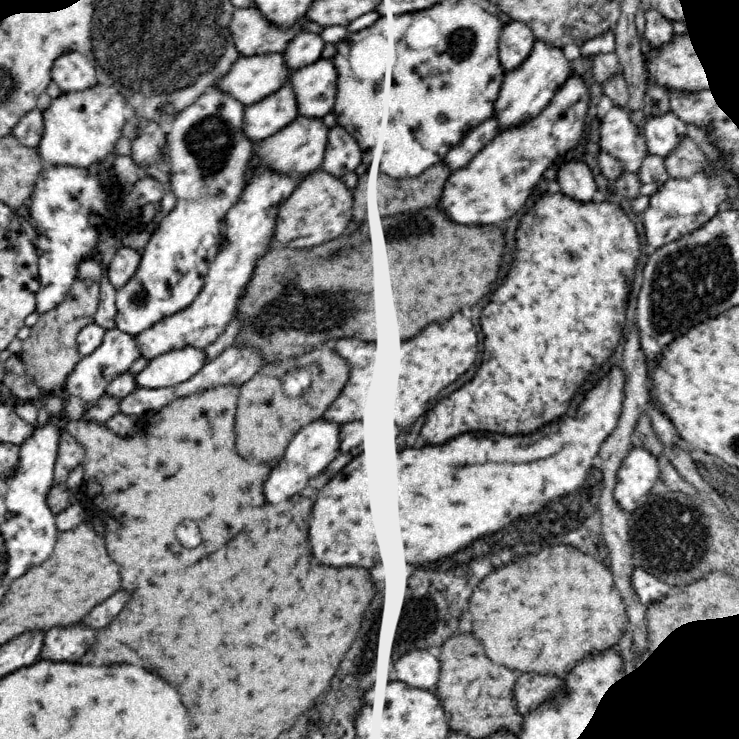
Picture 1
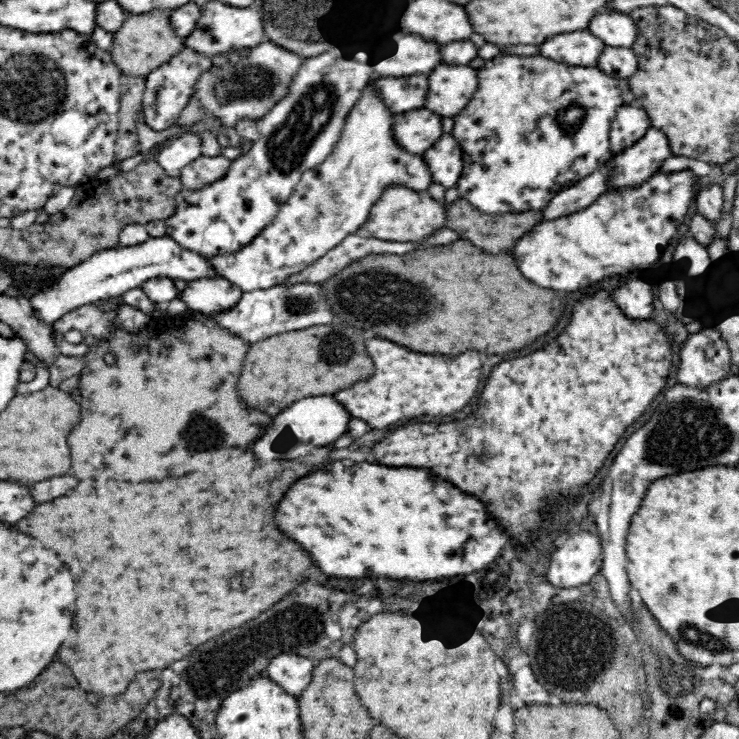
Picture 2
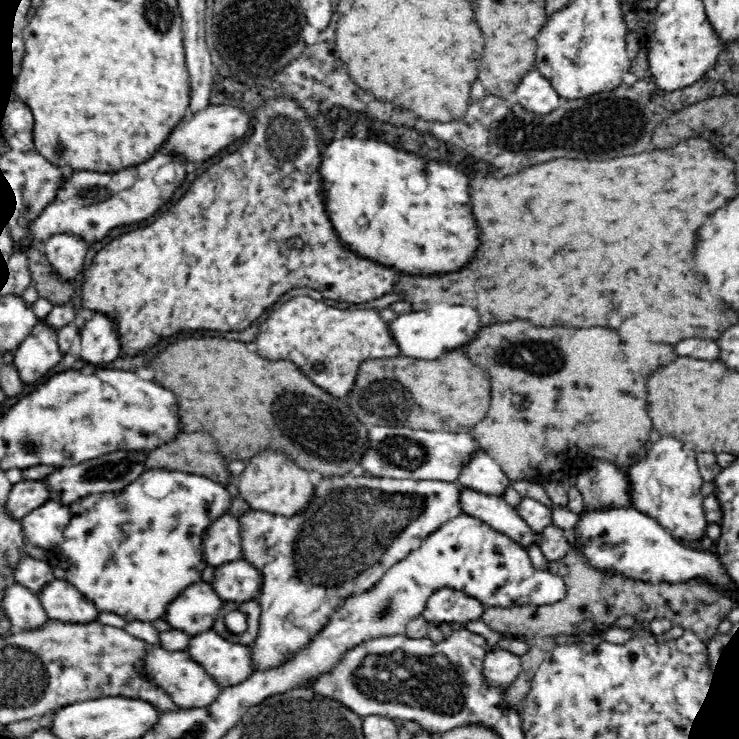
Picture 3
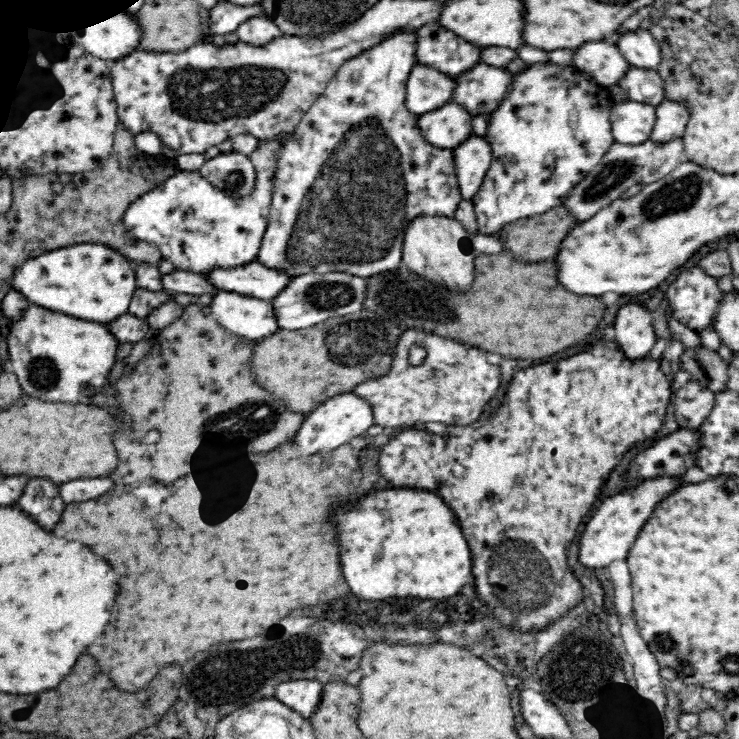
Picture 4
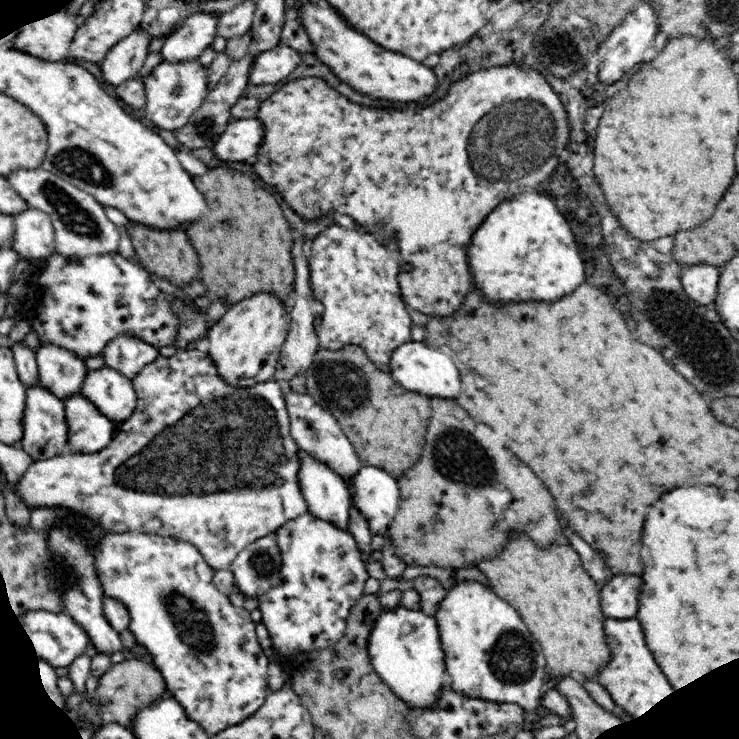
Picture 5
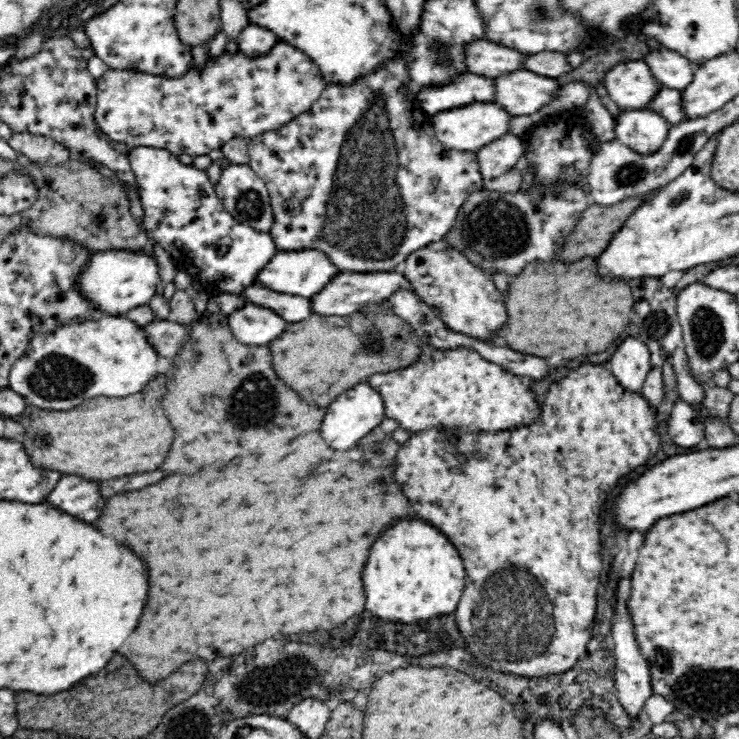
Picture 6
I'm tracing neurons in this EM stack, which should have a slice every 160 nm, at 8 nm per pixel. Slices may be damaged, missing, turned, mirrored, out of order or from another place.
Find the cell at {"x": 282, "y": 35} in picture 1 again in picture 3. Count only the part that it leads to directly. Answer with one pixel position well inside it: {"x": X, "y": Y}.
{"x": 184, "y": 680}

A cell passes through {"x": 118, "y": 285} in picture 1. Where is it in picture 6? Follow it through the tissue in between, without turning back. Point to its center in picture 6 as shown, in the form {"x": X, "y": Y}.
{"x": 246, "y": 197}

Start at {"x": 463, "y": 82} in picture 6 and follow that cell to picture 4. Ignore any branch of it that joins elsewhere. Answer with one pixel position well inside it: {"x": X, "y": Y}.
{"x": 428, "y": 89}

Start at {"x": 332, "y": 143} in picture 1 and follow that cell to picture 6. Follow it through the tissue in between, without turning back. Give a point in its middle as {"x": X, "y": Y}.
{"x": 500, "y": 157}

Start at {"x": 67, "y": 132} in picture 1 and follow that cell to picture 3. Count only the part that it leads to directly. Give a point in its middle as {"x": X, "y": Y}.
{"x": 381, "y": 734}

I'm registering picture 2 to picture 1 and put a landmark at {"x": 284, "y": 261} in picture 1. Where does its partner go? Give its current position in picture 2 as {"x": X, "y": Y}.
{"x": 345, "y": 240}

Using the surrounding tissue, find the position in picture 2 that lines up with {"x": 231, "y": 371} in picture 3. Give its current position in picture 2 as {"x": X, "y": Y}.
{"x": 501, "y": 326}

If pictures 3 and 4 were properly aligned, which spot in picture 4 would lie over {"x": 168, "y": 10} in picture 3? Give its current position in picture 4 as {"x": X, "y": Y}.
{"x": 671, "y": 651}

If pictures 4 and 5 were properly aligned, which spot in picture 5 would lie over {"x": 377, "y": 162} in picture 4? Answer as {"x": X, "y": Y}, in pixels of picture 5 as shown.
{"x": 179, "y": 451}

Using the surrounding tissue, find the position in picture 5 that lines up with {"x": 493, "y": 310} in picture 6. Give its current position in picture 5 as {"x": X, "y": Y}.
{"x": 263, "y": 283}

